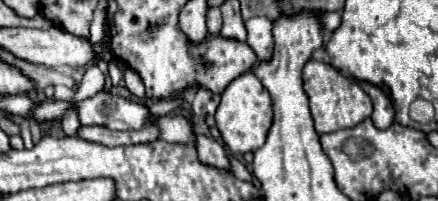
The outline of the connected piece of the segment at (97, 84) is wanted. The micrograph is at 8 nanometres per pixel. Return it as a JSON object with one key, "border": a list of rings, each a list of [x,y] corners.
{"border":[[[98,65],[88,67],[88,71],[84,73],[82,83],[78,85],[78,89],[76,89],[74,97],[72,97],[72,101],[76,103],[76,101],[88,99],[88,97],[94,97],[96,93],[100,93],[100,91],[104,89],[104,79],[106,79],[106,77],[104,77],[104,73],[100,71]]]}

